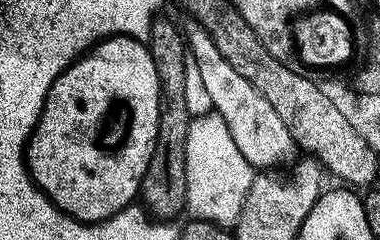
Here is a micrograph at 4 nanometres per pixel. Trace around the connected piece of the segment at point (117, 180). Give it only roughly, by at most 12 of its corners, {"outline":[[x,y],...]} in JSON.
{"outline":[[113,36],[56,79],[25,149],[82,224],[140,199],[163,91]]}

